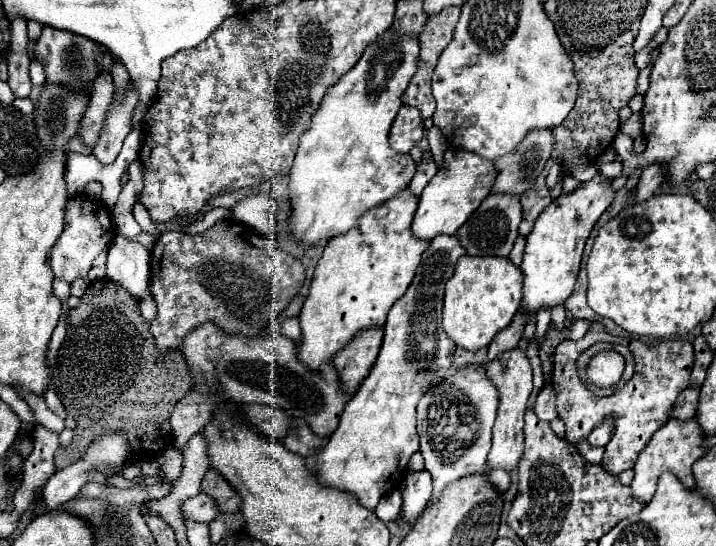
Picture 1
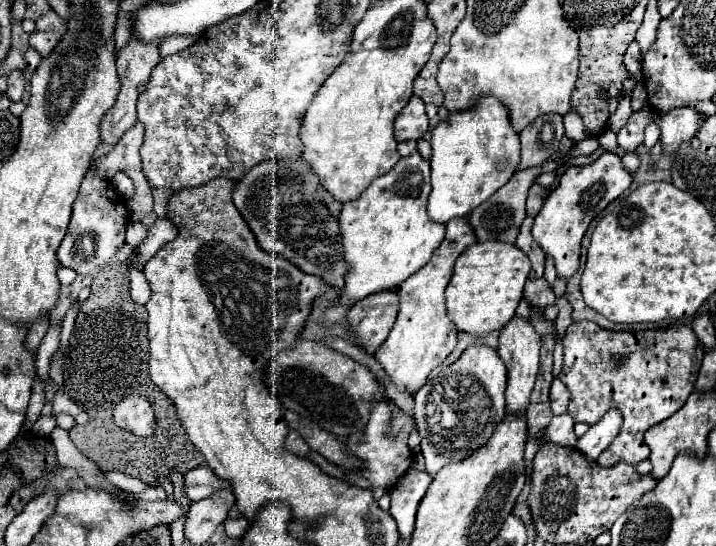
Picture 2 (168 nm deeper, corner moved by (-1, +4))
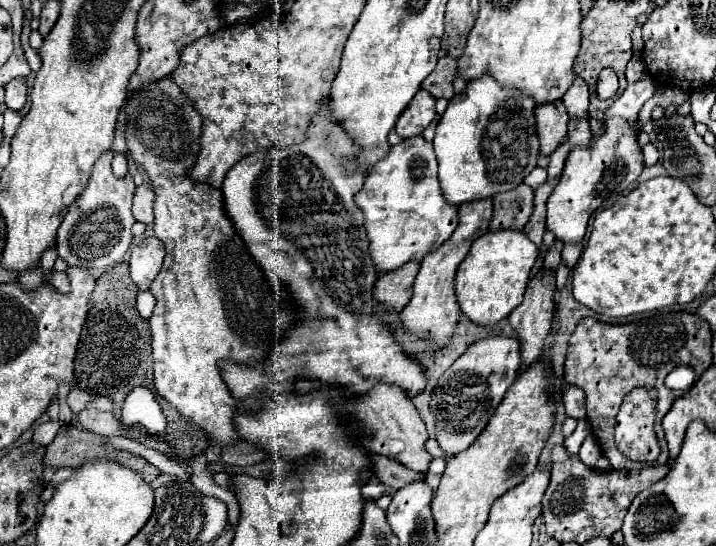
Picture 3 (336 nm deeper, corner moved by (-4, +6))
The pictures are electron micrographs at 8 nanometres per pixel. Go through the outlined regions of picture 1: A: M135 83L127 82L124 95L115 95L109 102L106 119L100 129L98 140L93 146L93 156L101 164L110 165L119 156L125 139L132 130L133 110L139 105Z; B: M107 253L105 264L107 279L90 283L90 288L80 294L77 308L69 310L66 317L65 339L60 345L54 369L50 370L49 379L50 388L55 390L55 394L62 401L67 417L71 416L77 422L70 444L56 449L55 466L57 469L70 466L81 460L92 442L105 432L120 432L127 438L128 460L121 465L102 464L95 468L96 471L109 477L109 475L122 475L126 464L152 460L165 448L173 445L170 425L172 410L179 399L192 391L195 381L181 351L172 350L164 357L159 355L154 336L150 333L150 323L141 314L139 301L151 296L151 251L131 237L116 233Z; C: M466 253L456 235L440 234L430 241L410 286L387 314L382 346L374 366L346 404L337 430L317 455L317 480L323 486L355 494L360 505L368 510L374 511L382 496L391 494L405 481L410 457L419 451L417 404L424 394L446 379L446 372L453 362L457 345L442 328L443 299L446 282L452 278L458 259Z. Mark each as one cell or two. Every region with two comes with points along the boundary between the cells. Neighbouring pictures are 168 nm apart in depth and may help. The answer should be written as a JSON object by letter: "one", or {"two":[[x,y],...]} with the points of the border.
{"A":"one","B":{"two":[[107,279],[119,283],[138,301]]},"C":"one"}

